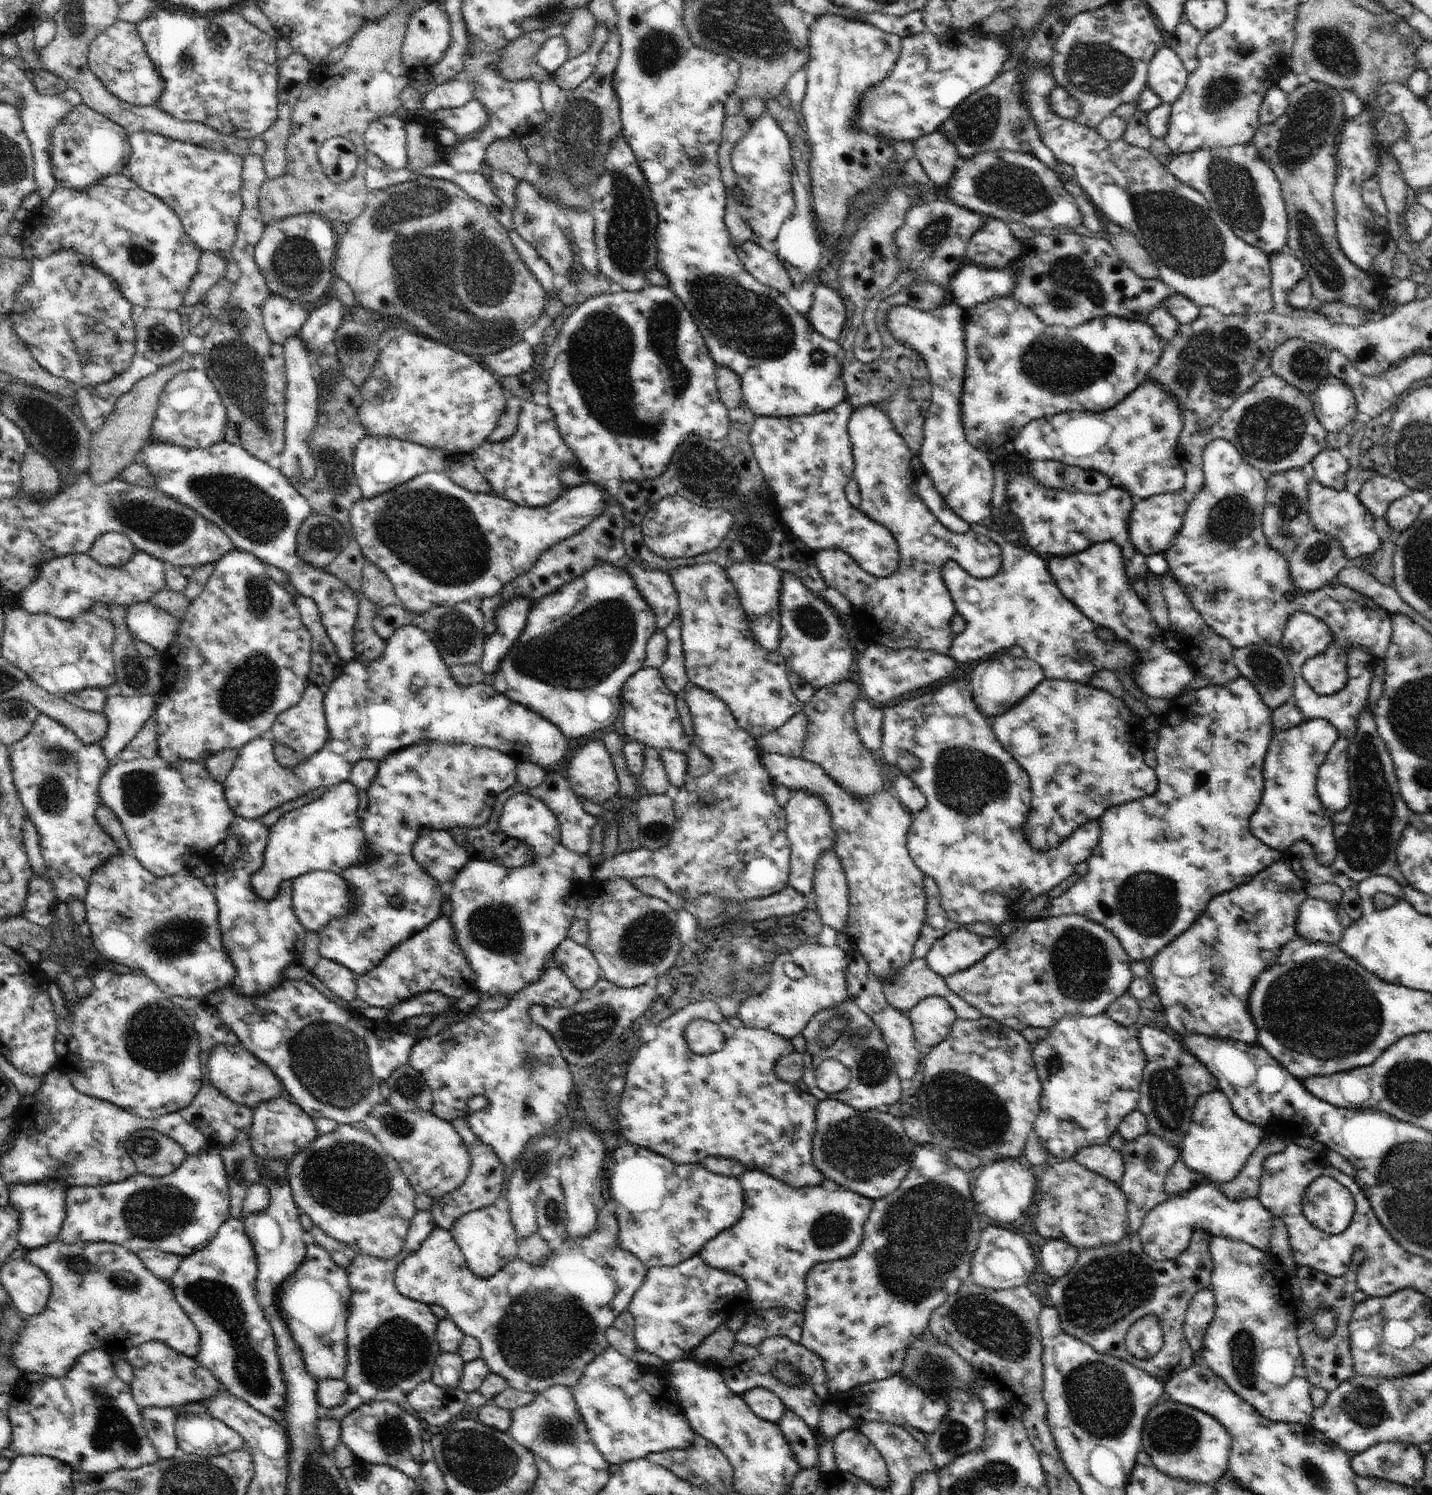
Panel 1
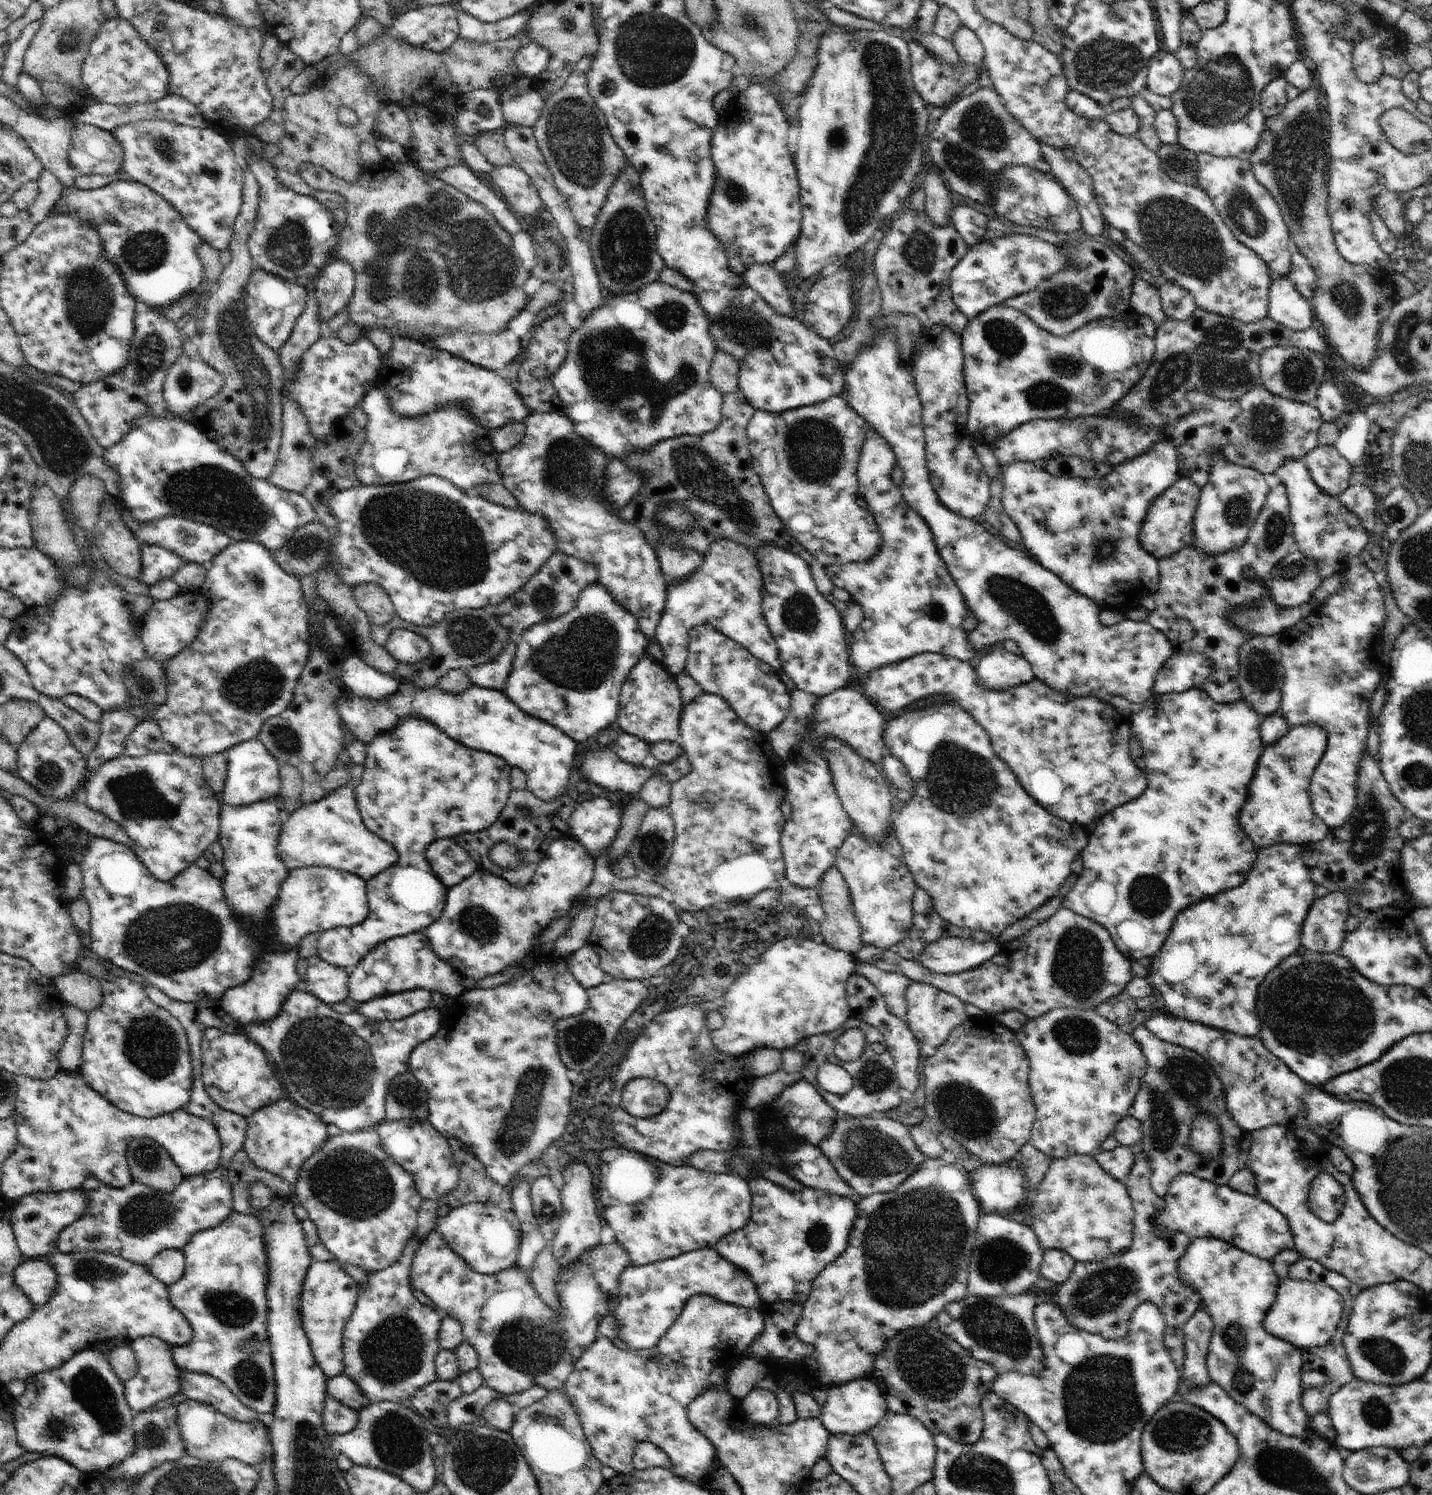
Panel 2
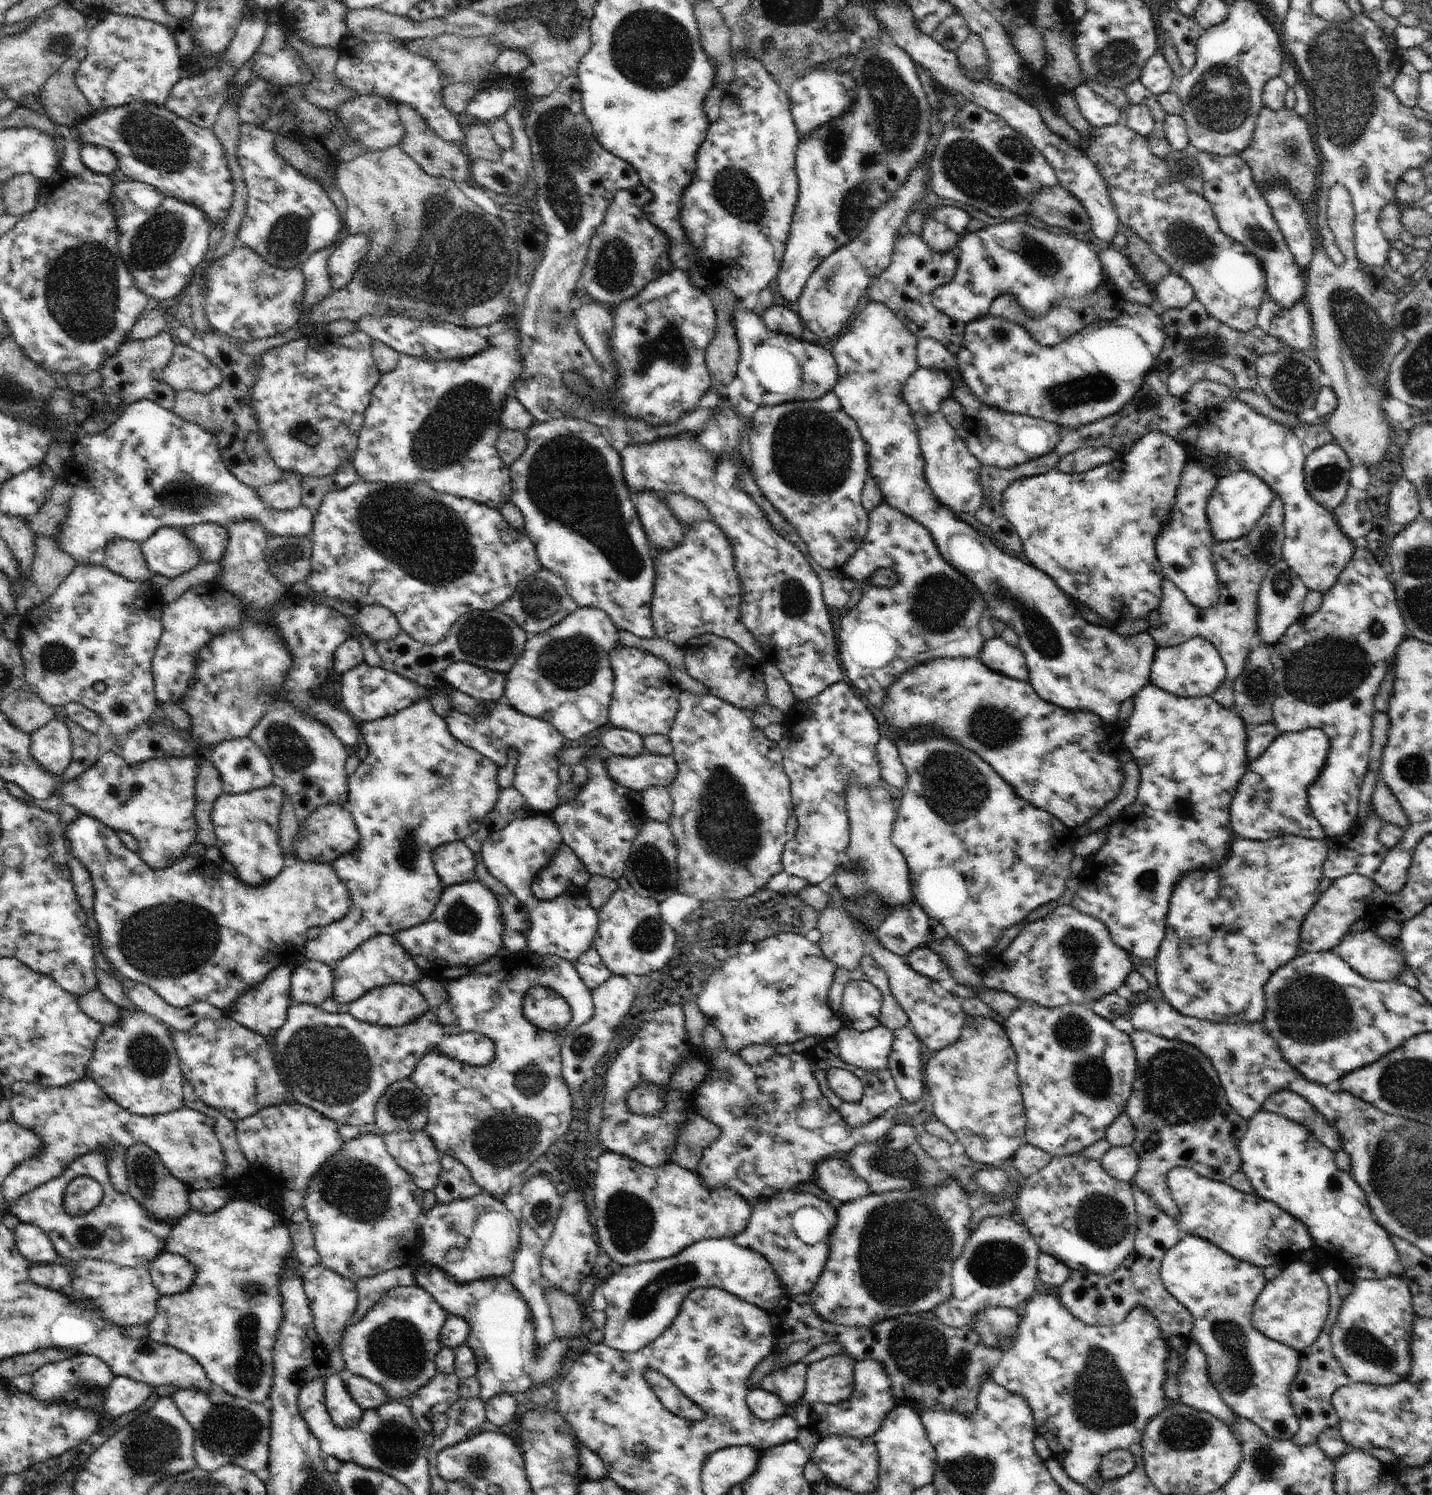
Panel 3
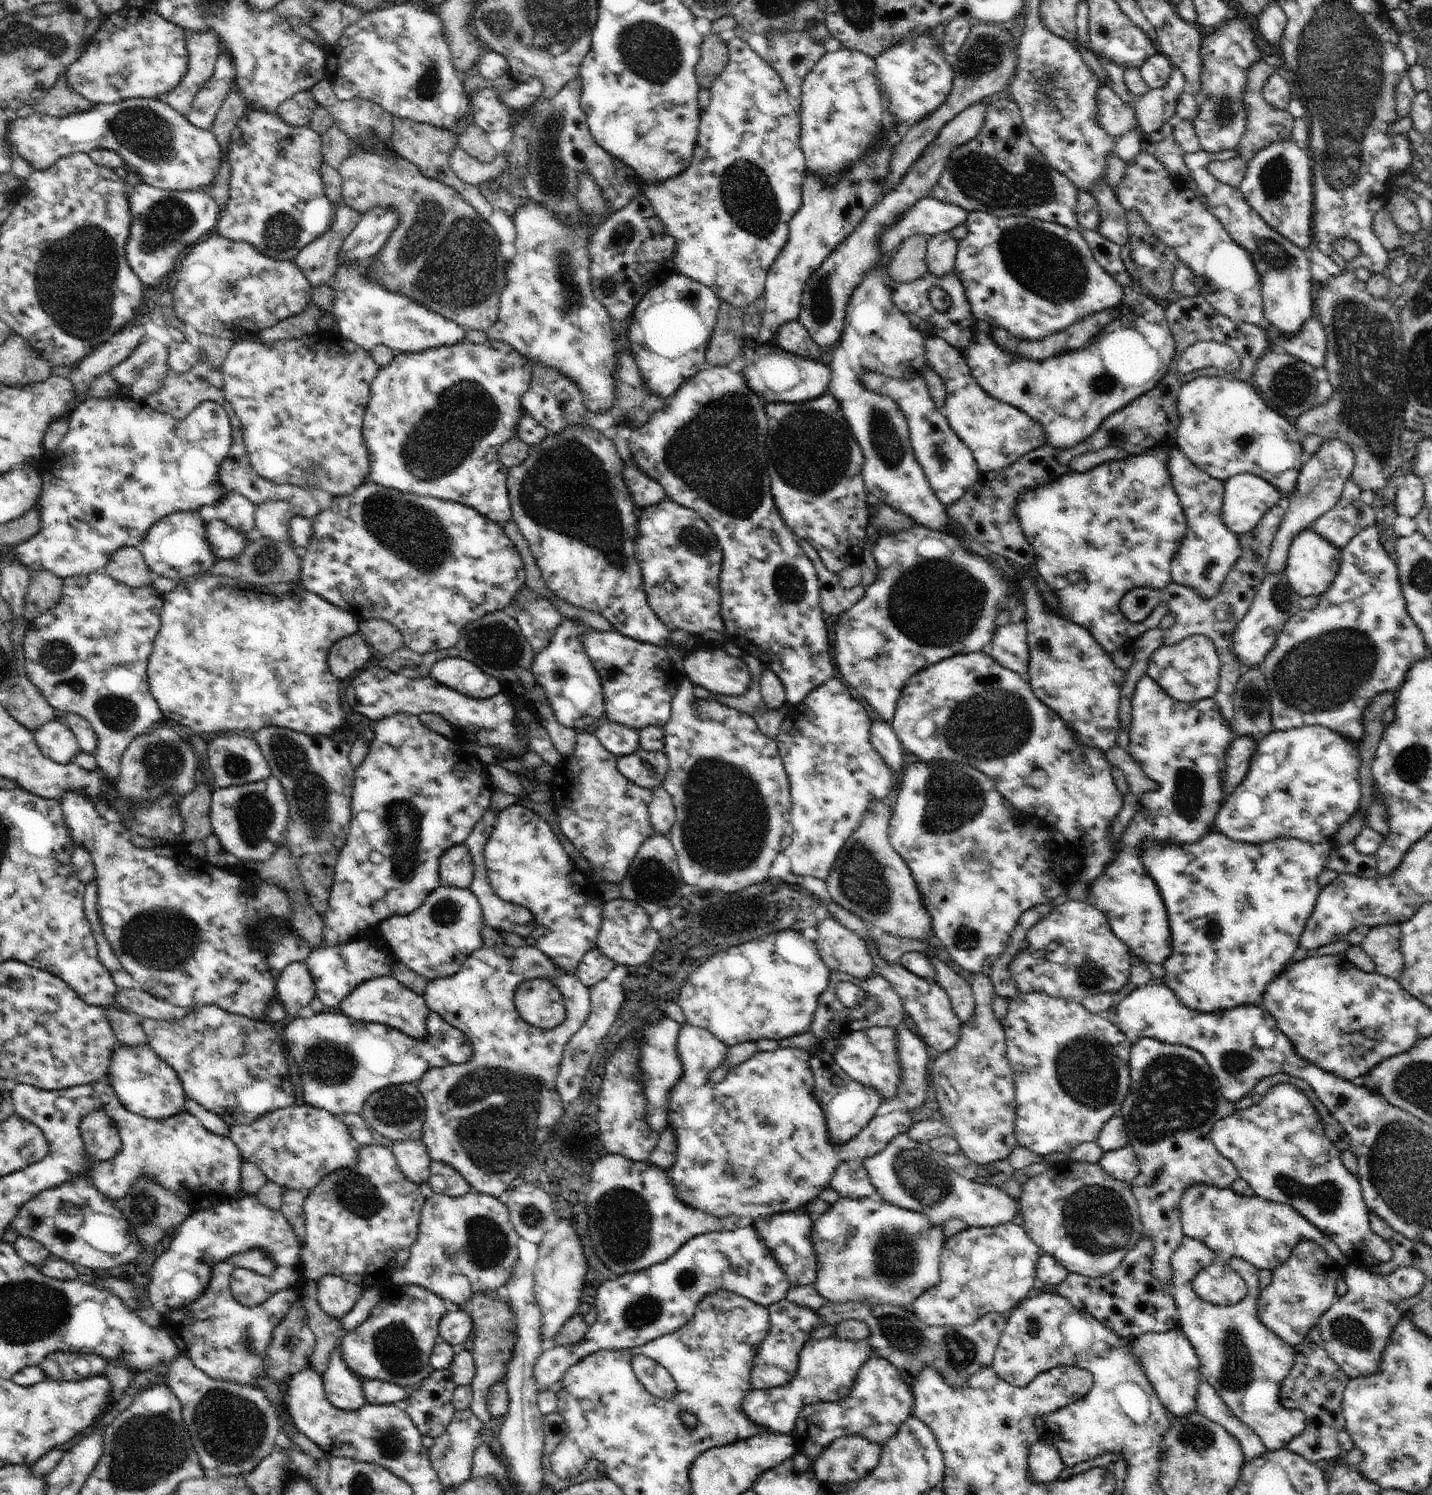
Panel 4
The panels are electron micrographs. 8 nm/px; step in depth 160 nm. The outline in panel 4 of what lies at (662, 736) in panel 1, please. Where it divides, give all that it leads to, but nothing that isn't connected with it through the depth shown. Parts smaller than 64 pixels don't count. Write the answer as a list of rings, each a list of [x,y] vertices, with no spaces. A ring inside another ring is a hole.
[[[586,625],[582,634],[584,652],[594,664],[604,696],[604,715],[610,723],[620,723],[635,730],[648,726],[664,727],[670,720],[672,700],[683,673],[678,671],[665,648],[640,642],[620,632],[598,632]]]

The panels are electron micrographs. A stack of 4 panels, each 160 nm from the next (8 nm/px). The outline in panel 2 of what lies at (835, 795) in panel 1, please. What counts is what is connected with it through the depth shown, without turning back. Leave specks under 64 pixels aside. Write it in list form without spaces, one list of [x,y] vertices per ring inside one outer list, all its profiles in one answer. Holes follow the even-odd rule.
[[[894,821],[890,822],[890,834],[884,840],[884,846],[866,842],[860,832],[853,828],[837,852],[835,866],[850,890],[862,942],[866,945],[889,950],[902,938],[906,938],[912,928],[912,898],[917,885],[902,854],[902,848],[896,840]]]

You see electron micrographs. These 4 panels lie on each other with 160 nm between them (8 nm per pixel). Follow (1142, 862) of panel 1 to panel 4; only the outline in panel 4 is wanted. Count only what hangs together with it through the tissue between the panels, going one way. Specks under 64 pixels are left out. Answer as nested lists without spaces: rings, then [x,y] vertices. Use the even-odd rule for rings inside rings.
[[[1147,675],[1142,676],[1136,684],[1131,703],[1131,720],[1132,724],[1128,728],[1130,746],[1126,751],[1144,774],[1156,782],[1158,788],[1141,797],[1134,818],[1116,846],[1116,860],[1108,864],[1108,868],[1102,876],[1096,878],[1096,882],[1090,884],[1090,893],[1085,902],[1098,908],[1107,917],[1114,935],[1131,949],[1133,955],[1140,957],[1143,962],[1162,965],[1172,956],[1172,932],[1160,890],[1142,864],[1142,844],[1148,838],[1156,838],[1160,844],[1166,845],[1190,844],[1198,842],[1202,836],[1212,831],[1212,822],[1225,801],[1222,772],[1226,768],[1226,754],[1234,740],[1234,733],[1213,698],[1198,702],[1177,702]]]

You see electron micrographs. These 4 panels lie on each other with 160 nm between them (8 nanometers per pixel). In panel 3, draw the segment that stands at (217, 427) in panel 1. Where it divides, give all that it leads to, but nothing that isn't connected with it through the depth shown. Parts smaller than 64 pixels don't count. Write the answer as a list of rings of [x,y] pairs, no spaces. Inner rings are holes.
[[[184,344],[174,347],[172,358],[160,376],[176,392],[211,393],[223,381],[222,371],[213,362]]]

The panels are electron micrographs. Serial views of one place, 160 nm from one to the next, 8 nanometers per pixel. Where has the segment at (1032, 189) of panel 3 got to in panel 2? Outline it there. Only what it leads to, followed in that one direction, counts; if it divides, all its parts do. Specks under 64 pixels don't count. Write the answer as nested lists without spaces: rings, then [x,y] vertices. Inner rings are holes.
[[[826,30],[818,46],[818,64],[807,83],[800,110],[800,134],[795,158],[802,206],[801,232],[796,240],[798,277],[816,276],[836,260],[850,257],[874,237],[882,222],[902,208],[914,190],[914,180],[927,164],[940,168],[950,192],[994,206],[994,178],[1008,166],[1028,166],[1050,173],[1040,144],[1005,108],[1005,101],[990,85],[974,94],[962,95],[931,127],[929,111],[910,75],[908,40],[886,30]],[[908,210],[897,220],[891,221],[886,234],[881,245],[878,246],[873,261],[878,288],[880,288],[880,298],[882,298],[879,310],[881,318],[887,319],[890,314],[908,314],[912,321],[922,324],[926,332],[936,328],[936,324],[942,324],[954,330],[954,334],[961,334],[970,321],[956,308],[952,300],[951,273],[956,264],[964,258],[969,247],[962,236],[954,230],[952,216],[946,226],[936,226],[925,211]]]

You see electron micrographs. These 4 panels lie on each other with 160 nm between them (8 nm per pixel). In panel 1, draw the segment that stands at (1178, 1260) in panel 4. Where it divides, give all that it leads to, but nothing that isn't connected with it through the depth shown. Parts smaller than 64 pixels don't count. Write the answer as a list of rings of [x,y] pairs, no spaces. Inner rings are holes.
[[[1214,1235],[1211,1238],[1209,1249],[1213,1262],[1210,1287],[1215,1294],[1215,1313],[1202,1339],[1201,1360],[1212,1372],[1215,1372],[1221,1379],[1224,1379],[1225,1383],[1237,1395],[1240,1395],[1246,1402],[1249,1402],[1256,1408],[1262,1416],[1274,1422],[1292,1423],[1295,1427],[1303,1427],[1306,1424],[1310,1424],[1310,1419],[1312,1418],[1315,1407],[1311,1401],[1312,1385],[1306,1378],[1304,1359],[1302,1358],[1302,1351],[1299,1345],[1297,1314],[1295,1313],[1296,1306],[1293,1301],[1293,1296],[1291,1295],[1291,1287],[1294,1278],[1288,1276],[1288,1274],[1284,1272],[1282,1266],[1280,1266],[1280,1262],[1278,1262],[1279,1258],[1271,1251],[1260,1250],[1251,1244]]]

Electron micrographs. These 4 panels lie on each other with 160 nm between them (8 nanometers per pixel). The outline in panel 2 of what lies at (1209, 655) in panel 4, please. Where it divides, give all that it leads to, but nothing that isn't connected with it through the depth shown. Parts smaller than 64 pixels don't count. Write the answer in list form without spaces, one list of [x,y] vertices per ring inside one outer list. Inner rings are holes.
[[[1176,650],[1160,668],[1152,688],[1153,694],[1184,693],[1201,688],[1206,678],[1214,674],[1214,660],[1206,654],[1192,652],[1188,655]]]

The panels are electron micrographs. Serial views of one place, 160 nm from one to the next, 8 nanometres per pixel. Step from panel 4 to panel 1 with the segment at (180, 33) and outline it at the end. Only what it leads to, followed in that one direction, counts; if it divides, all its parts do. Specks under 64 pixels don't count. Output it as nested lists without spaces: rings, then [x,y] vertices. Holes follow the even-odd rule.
[[[116,21],[88,47],[88,68],[118,99],[133,105],[154,105],[164,90],[164,79],[148,56],[137,24]]]

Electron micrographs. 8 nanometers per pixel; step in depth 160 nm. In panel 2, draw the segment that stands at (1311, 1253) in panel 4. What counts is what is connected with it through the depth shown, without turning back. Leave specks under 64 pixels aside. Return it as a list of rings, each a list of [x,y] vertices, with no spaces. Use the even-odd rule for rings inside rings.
[[[1282,1279],[1277,1289],[1276,1300],[1266,1310],[1264,1330],[1272,1336],[1290,1342],[1304,1350],[1324,1346],[1336,1332],[1336,1326],[1344,1314],[1344,1300],[1336,1290],[1319,1281]]]

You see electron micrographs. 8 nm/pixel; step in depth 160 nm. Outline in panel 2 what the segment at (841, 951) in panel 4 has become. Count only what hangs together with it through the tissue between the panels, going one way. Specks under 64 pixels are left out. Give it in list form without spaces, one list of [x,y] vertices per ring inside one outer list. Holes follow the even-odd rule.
[[[835,865],[824,874],[818,890],[820,903],[826,913],[825,922],[820,924],[824,943],[834,950],[856,956],[856,952],[866,944],[862,942],[850,890]]]

